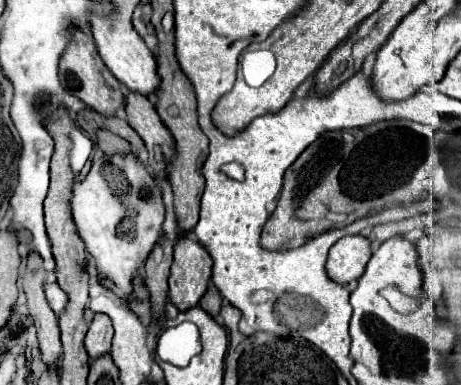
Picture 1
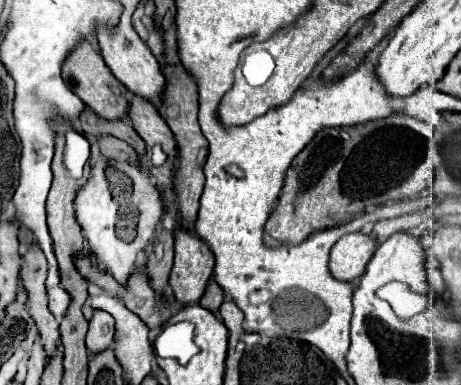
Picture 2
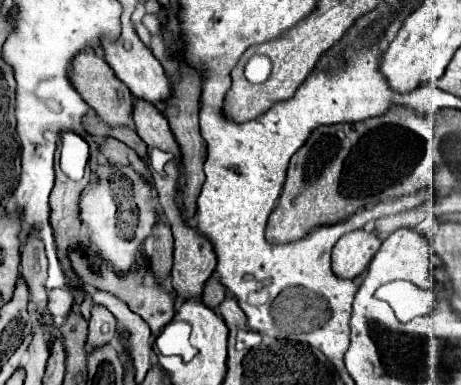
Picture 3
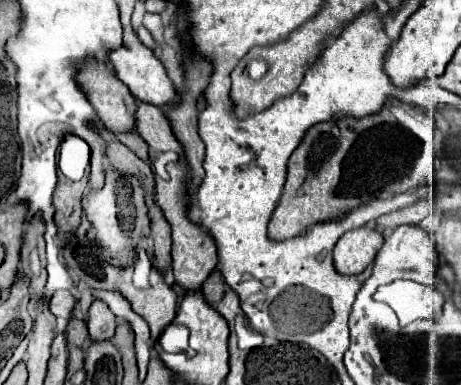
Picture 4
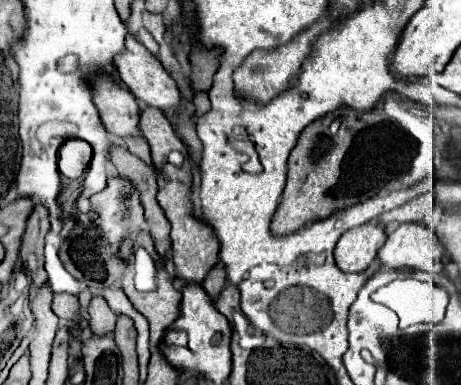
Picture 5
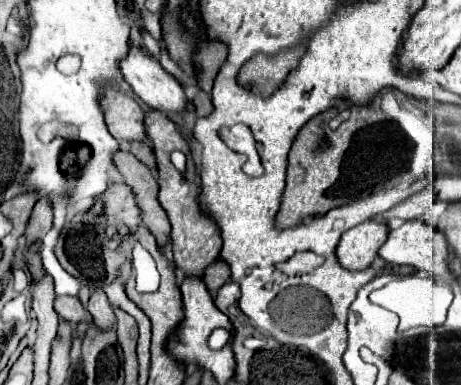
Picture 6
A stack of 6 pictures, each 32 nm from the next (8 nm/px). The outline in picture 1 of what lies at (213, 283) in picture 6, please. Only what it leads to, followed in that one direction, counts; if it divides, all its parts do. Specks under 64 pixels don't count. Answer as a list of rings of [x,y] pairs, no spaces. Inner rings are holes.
[[[210,286],[208,288],[208,292],[200,298],[200,302],[198,302],[198,306],[200,308],[204,308],[208,314],[212,314],[214,318],[218,316],[218,312],[220,312],[220,306],[222,306],[222,296],[218,296],[220,292],[214,288],[214,286]]]

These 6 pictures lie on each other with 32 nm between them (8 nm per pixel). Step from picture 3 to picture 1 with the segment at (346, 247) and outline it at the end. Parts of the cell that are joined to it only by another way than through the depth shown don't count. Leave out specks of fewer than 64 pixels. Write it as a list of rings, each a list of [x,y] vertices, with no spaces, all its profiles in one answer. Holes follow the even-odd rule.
[[[362,234],[340,238],[328,254],[328,276],[340,284],[358,280],[364,274],[368,260],[372,258],[372,242]]]

